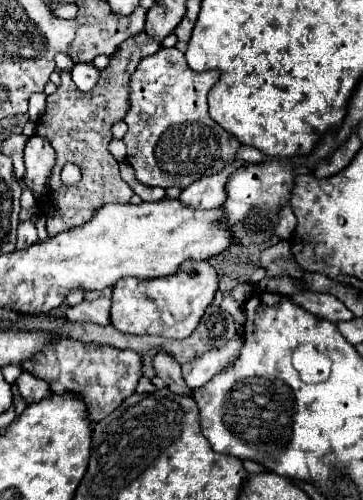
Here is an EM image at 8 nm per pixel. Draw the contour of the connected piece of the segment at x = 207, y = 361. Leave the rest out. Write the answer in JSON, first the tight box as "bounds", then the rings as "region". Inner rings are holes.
{"bounds":[181,334,243,390],"region":[[[235,334],[231,340],[227,340],[225,346],[207,350],[207,354],[195,358],[193,362],[183,364],[181,368],[183,368],[183,378],[187,386],[191,390],[205,386],[205,382],[209,382],[215,374],[223,372],[227,366],[231,366],[231,362],[235,362],[241,346],[243,346],[243,338],[241,334]]]}

